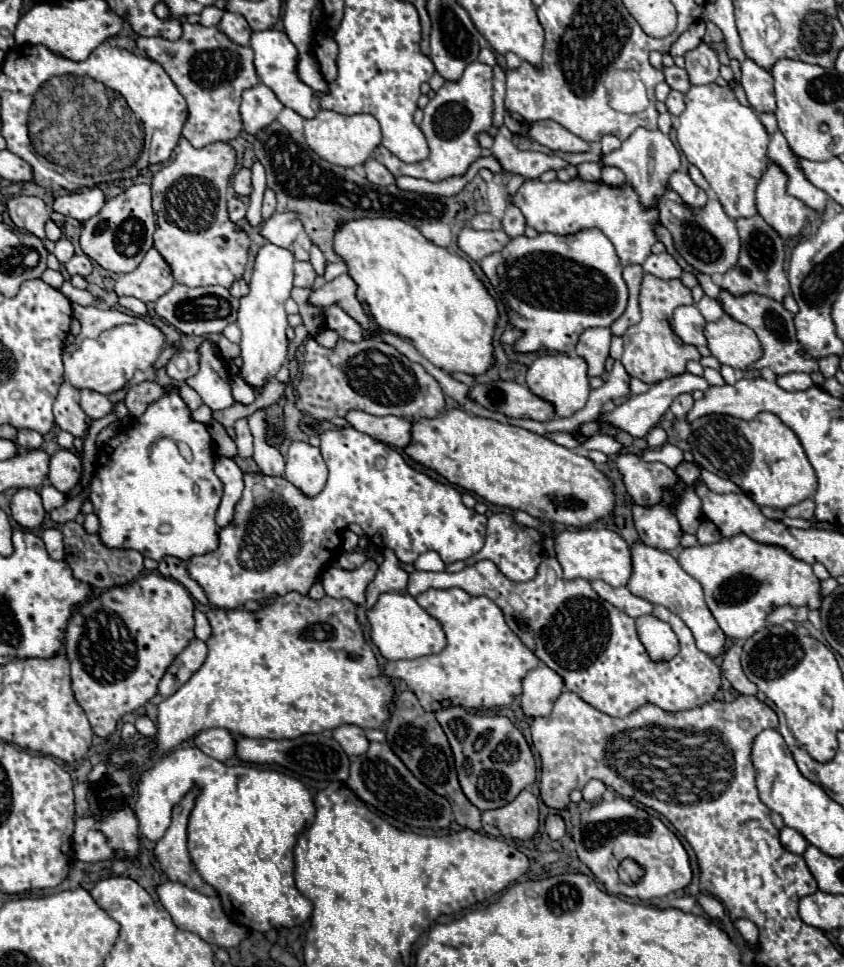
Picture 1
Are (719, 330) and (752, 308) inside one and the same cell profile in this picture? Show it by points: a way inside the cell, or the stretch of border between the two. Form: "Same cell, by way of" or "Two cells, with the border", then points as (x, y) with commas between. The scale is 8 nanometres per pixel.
Two cells, with the border (725, 312), (730, 317), (740, 321), (740, 323), (747, 325), (758, 337), (762, 348), (762, 356), (753, 364), (752, 368)

